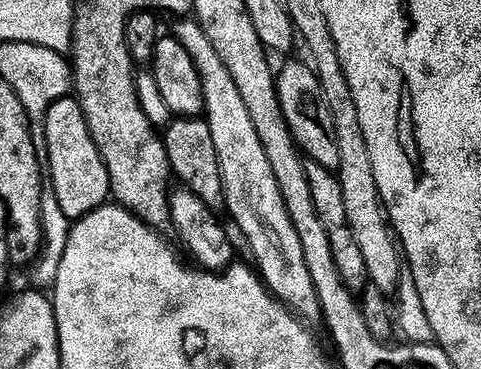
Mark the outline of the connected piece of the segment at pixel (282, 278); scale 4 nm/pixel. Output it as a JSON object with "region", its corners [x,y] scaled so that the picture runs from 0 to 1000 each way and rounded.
{"region":[[[399,46],[370,51],[376,54],[356,79],[356,95],[395,146],[420,225],[422,317],[439,350],[447,425],[455,425],[466,569],[476,572],[486,610],[501,623],[526,688],[530,732],[559,797],[590,821],[620,864],[651,881],[667,862],[663,805],[655,794],[647,740],[638,740],[638,707],[630,707],[622,631],[613,631],[613,610],[605,610],[597,556],[588,556],[588,523],[580,523],[580,491],[572,491],[563,436],[555,436],[555,415],[547,415],[547,393],[538,393],[538,360],[530,360],[514,285],[505,285],[505,263],[497,263],[497,241],[489,220],[480,220],[480,198],[472,198],[472,176],[464,176],[455,144],[447,144],[439,111],[430,111],[430,89],[422,89],[410,54]]]}

